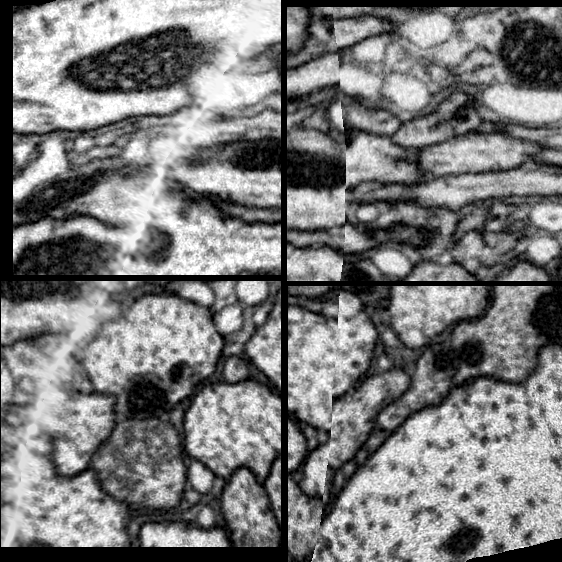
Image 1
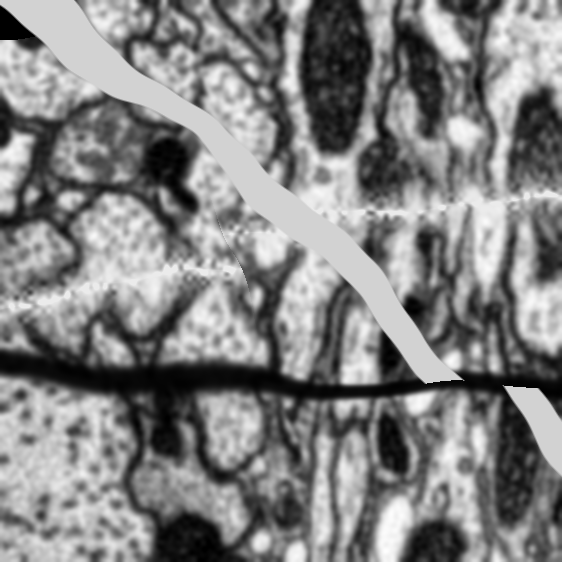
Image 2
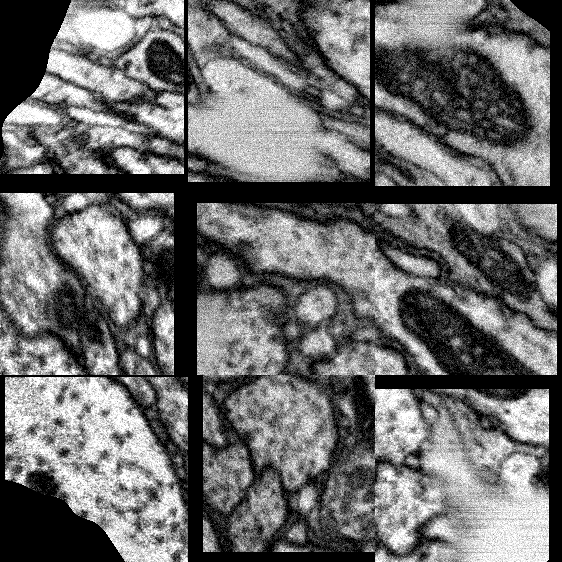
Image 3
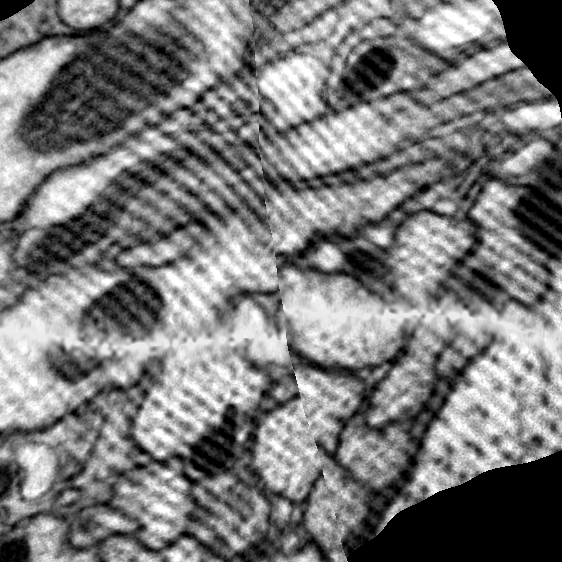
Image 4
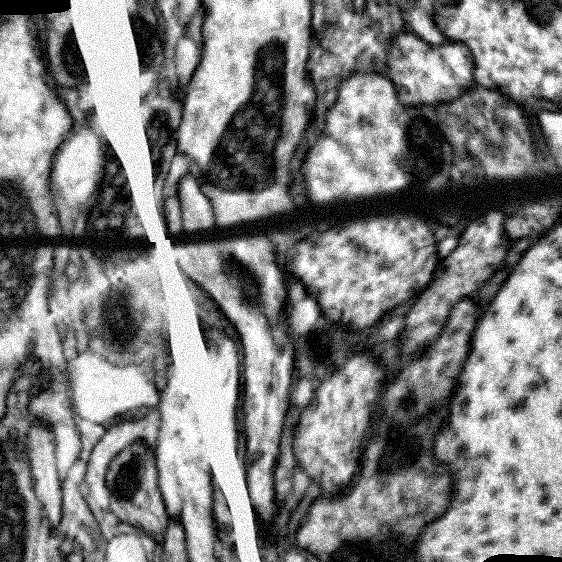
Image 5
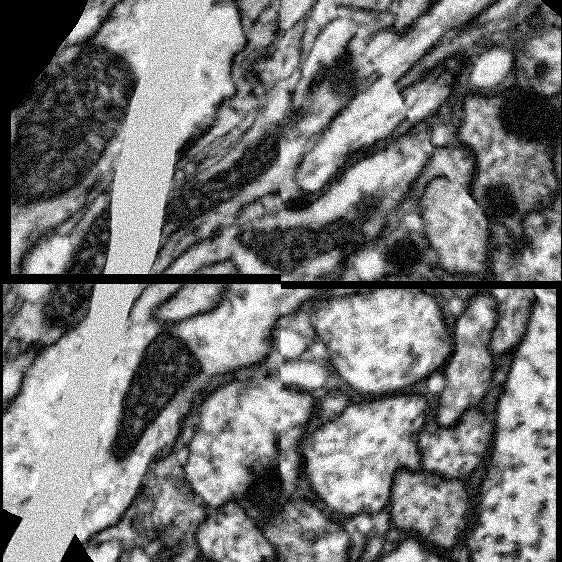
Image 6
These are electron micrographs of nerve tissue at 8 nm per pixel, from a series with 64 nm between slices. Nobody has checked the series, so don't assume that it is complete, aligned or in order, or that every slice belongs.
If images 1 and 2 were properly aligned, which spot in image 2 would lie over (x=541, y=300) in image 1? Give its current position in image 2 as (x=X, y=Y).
(x=208, y=526)

